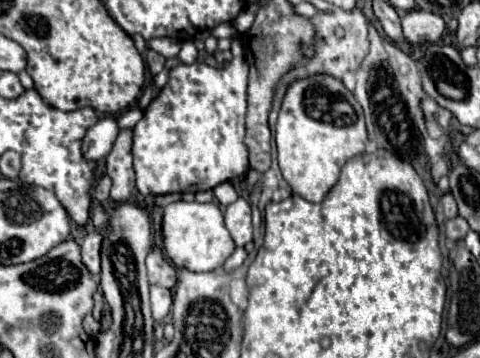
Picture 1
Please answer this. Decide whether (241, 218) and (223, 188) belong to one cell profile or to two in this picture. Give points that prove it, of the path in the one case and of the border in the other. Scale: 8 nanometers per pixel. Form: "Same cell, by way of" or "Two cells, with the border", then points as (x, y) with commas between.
Two cells, with the border (223, 208), (225, 206), (230, 205), (230, 203), (236, 201), (236, 199), (238, 199), (238, 197), (241, 194)

